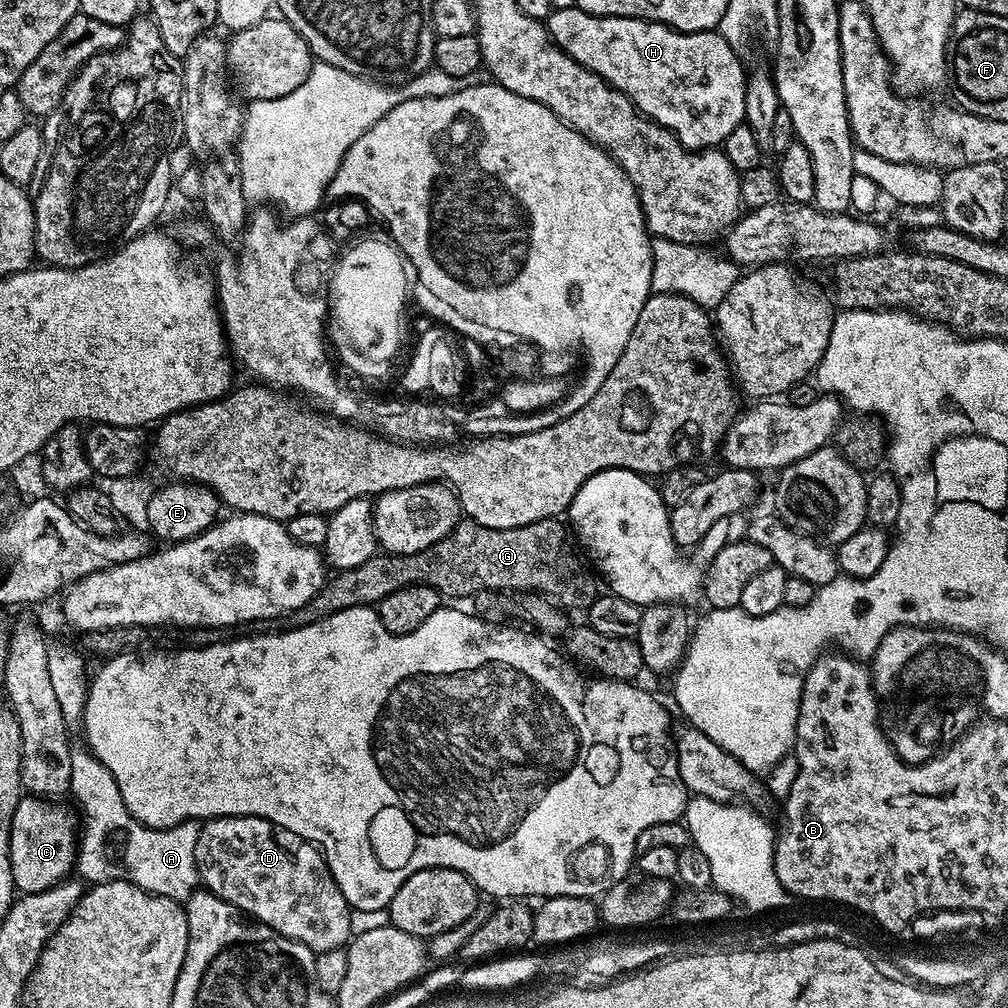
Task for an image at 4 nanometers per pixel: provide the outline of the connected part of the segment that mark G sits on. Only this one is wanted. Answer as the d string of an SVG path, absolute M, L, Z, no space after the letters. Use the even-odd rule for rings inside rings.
M560 518L530 522L510 530L494 530L481 524L461 522L453 532L446 534L446 538L434 542L434 546L426 546L426 550L418 550L418 554L377 554L362 562L362 566L336 572L333 580L332 577L325 579L318 594L314 594L306 606L269 620L251 620L246 632L250 636L267 636L270 632L298 630L347 608L379 605L380 600L394 594L394 590L415 584L430 586L444 598L475 598L482 592L517 588L517 593L542 596L565 610L587 610L598 595L598 580L593 569L589 565L588 569L576 557L568 536L570 538L569 529Z

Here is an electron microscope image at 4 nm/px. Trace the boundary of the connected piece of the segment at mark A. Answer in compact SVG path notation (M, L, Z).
M80 752L70 756L70 796L84 811L74 865L75 871L80 871L81 881L93 885L125 880L147 892L181 902L187 902L197 891L200 884L194 858L200 833L197 821L181 820L173 828L151 828L138 822L126 810L114 774L91 752L86 756L80 756Z

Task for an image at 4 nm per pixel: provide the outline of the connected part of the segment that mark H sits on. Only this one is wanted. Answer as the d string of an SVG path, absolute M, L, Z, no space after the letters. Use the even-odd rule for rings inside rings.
M575 6L571 8L557 8L548 15L546 27L550 39L555 42L556 47L561 48L567 56L572 58L574 62L578 62L590 70L594 74L598 74L606 81L607 84L619 90L622 94L626 94L632 99L632 104L640 112L644 113L649 120L653 120L655 124L660 124L663 128L669 128L678 138L678 142L682 147L689 150L712 150L717 146L723 145L723 142L737 126L744 123L744 81L746 79L746 71L740 65L737 49L730 46L730 42L726 42L726 38L722 38L719 31L710 32L680 32L676 28L668 28L665 24L656 24L652 20L639 20L638 18L630 18L629 16L595 16L589 12L584 12L581 8Z

